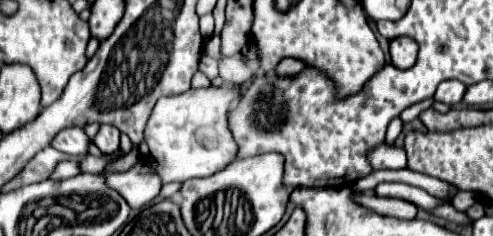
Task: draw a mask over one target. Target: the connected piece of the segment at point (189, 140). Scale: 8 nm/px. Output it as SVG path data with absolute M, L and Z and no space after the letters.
M210 85L206 89L188 89L182 95L162 97L156 101L140 151L144 159L154 161L162 183L184 183L194 177L210 177L236 161L238 145L228 129L228 113L234 109L240 97L240 85Z

